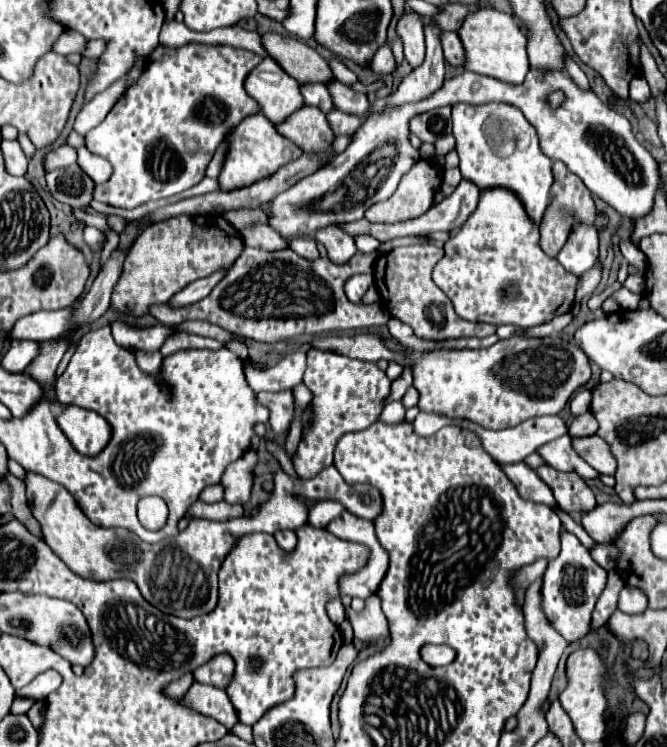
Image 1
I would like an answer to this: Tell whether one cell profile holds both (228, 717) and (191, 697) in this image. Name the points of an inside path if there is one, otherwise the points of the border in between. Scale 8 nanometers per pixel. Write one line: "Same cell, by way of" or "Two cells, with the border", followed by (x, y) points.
Same cell, by way of (229, 714), (218, 696)

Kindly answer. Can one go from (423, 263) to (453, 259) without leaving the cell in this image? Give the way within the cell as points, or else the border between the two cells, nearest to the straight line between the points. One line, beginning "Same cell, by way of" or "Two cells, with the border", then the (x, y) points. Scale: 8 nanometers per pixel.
Two cells, with the border (443, 248), (445, 252), (444, 257), (436, 264), (432, 278), (440, 287), (440, 290), (447, 294), (447, 297), (452, 301), (456, 314), (458, 314)

